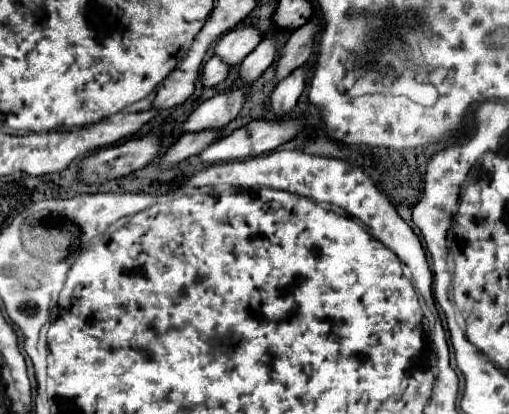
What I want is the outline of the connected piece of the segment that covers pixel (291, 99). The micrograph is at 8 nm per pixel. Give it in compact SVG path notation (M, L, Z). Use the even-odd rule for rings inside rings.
M307 66L297 68L287 78L283 78L281 82L277 82L277 86L275 86L273 94L271 94L271 106L273 106L273 110L277 114L289 112L297 104L301 92L305 88L305 82L307 82Z

